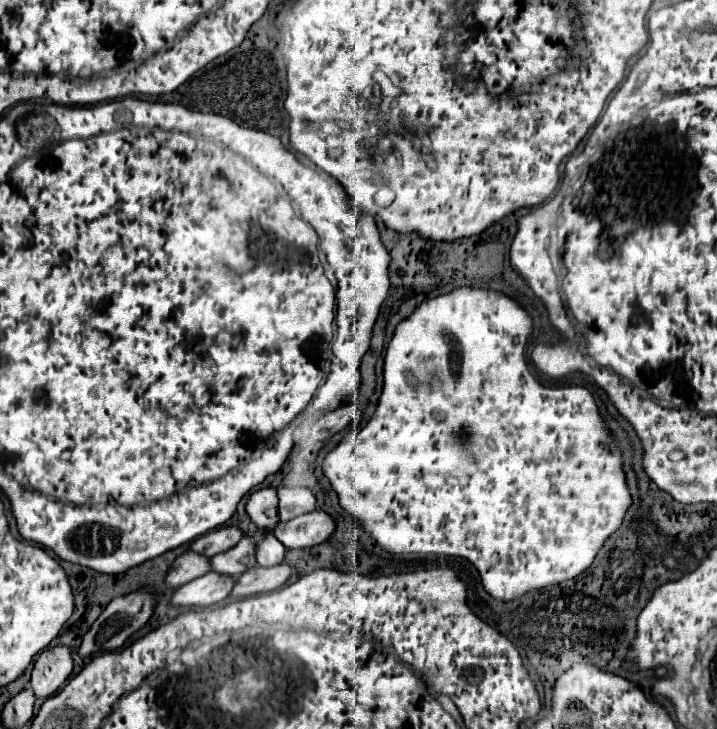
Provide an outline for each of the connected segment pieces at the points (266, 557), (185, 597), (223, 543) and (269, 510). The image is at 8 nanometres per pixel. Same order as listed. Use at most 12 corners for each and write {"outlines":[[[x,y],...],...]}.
{"outlines":[[[263,536],[257,546],[259,566],[277,566],[287,548],[275,536]],[[217,572],[173,594],[175,606],[213,606],[229,598],[235,576]],[[223,526],[191,544],[205,556],[221,554],[243,538],[237,526]],[[277,488],[249,496],[247,514],[257,528],[277,524]]]}

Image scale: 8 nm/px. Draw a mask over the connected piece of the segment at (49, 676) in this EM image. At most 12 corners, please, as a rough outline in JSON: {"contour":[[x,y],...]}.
{"contour":[[73,648],[39,654],[29,686],[39,698],[73,672]]}

